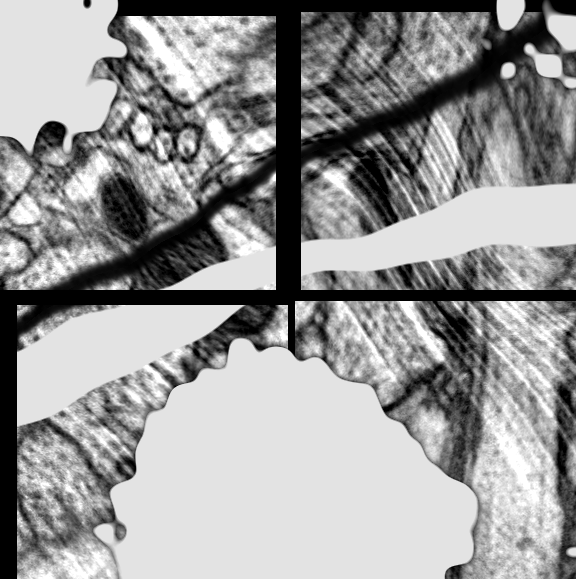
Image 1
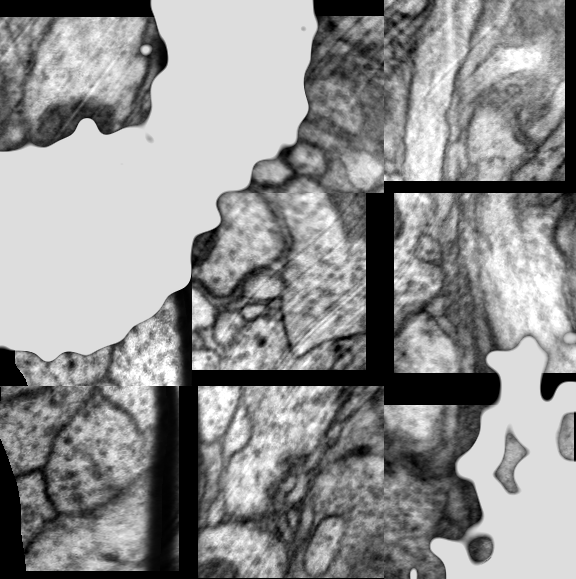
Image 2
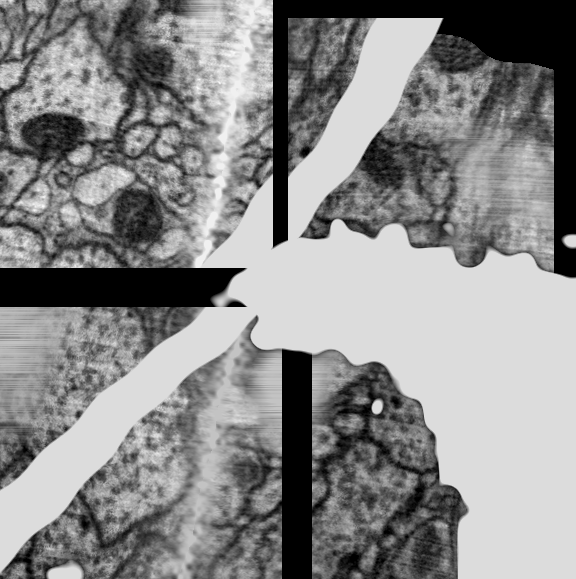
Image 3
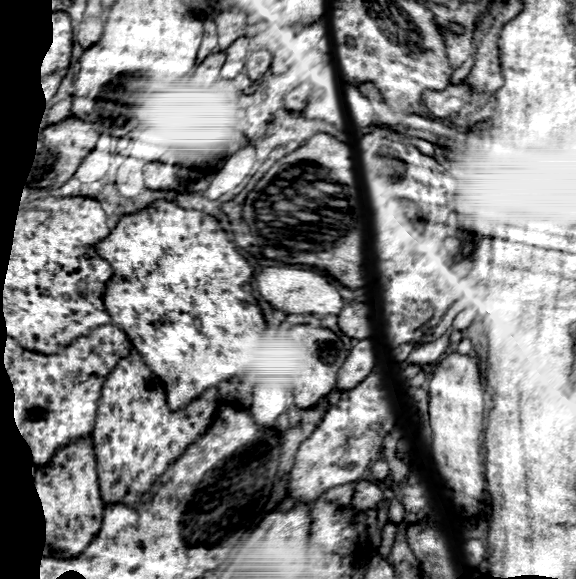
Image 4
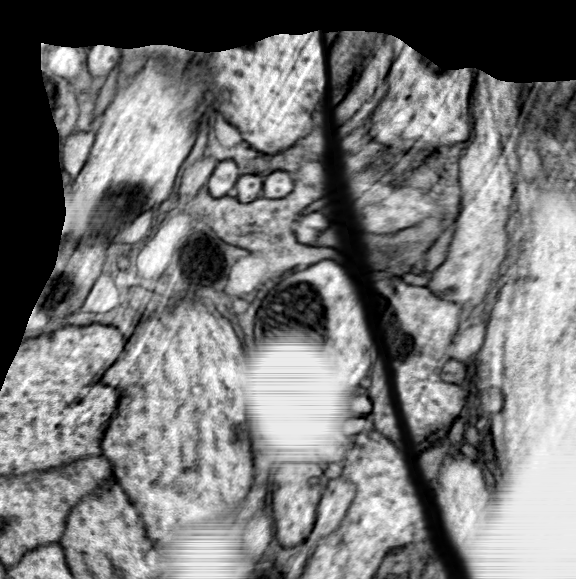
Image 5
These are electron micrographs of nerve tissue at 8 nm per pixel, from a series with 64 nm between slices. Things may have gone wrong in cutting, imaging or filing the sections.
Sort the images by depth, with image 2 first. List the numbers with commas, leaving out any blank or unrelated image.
2, 1, 5, 3, 4

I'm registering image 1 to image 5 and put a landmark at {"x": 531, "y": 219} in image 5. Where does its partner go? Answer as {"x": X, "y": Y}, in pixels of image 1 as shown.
{"x": 479, "y": 131}

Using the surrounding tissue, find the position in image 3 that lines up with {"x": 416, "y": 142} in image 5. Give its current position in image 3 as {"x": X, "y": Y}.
{"x": 416, "y": 140}

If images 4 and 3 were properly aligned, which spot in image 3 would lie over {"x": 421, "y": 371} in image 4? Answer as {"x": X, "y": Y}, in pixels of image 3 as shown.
{"x": 448, "y": 501}

